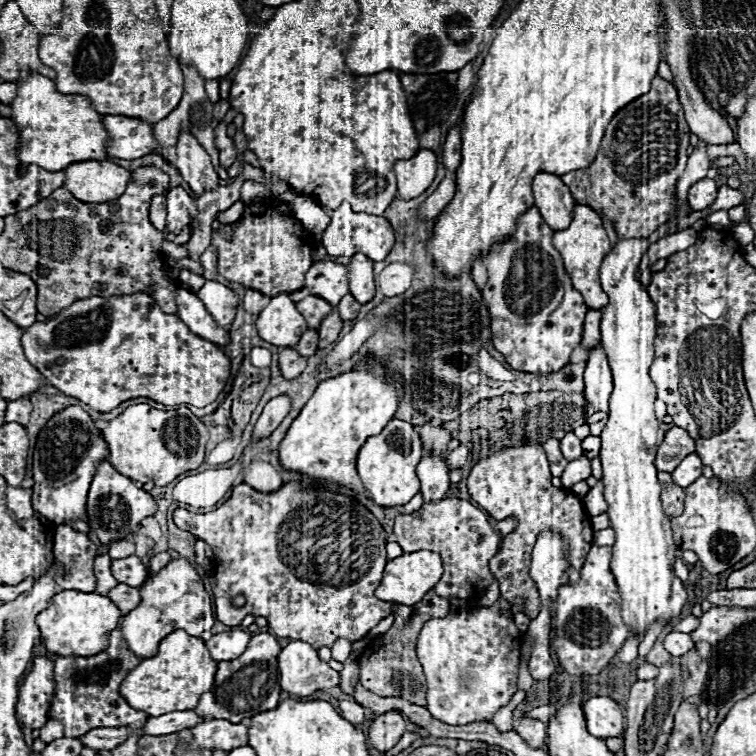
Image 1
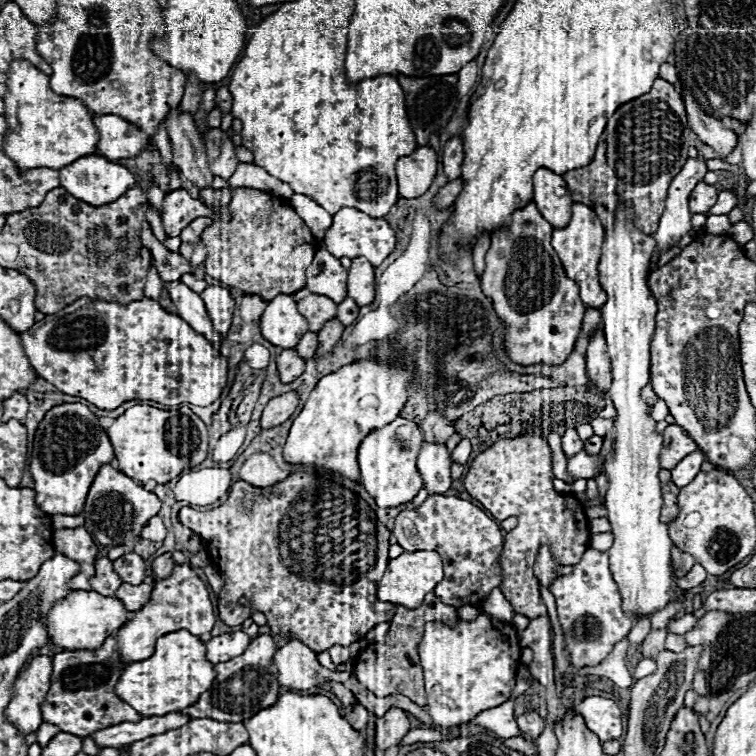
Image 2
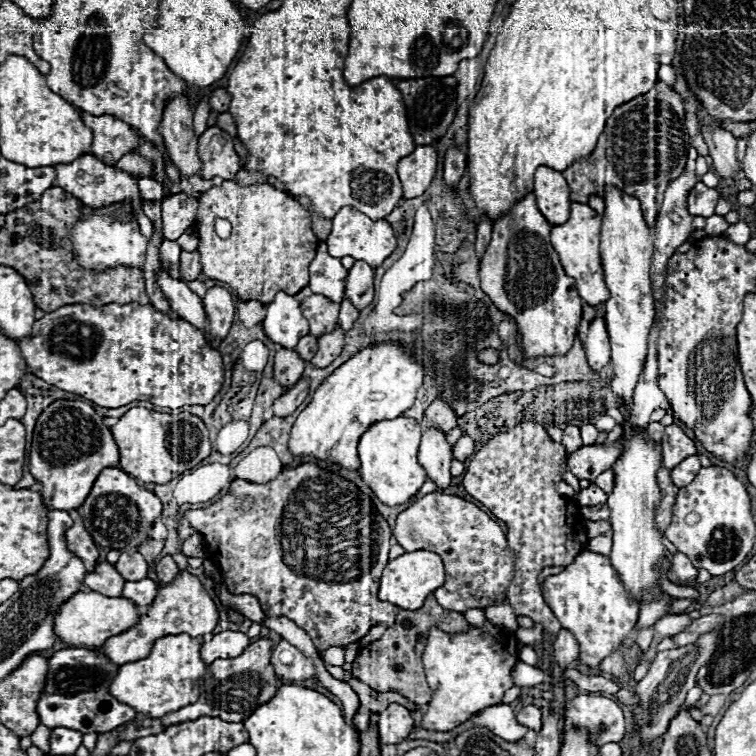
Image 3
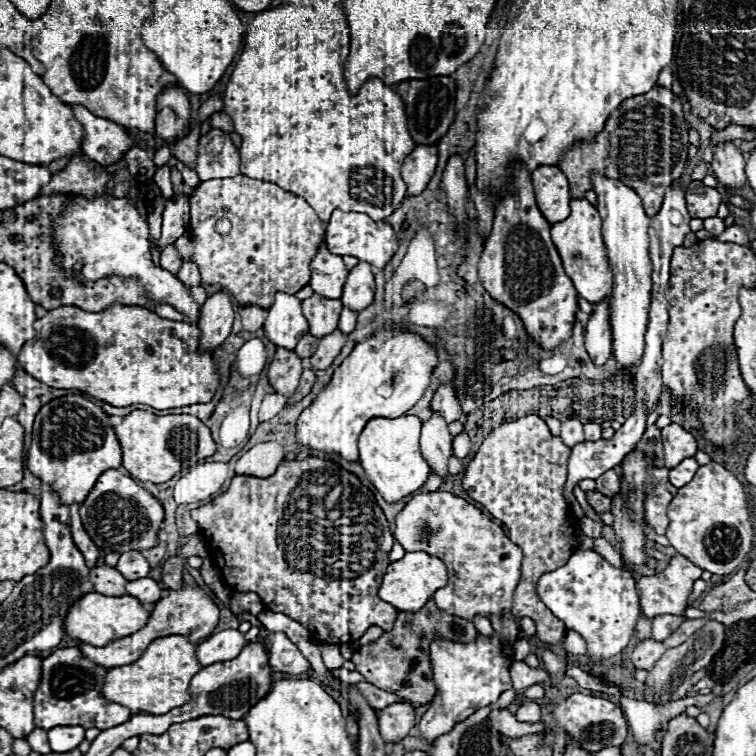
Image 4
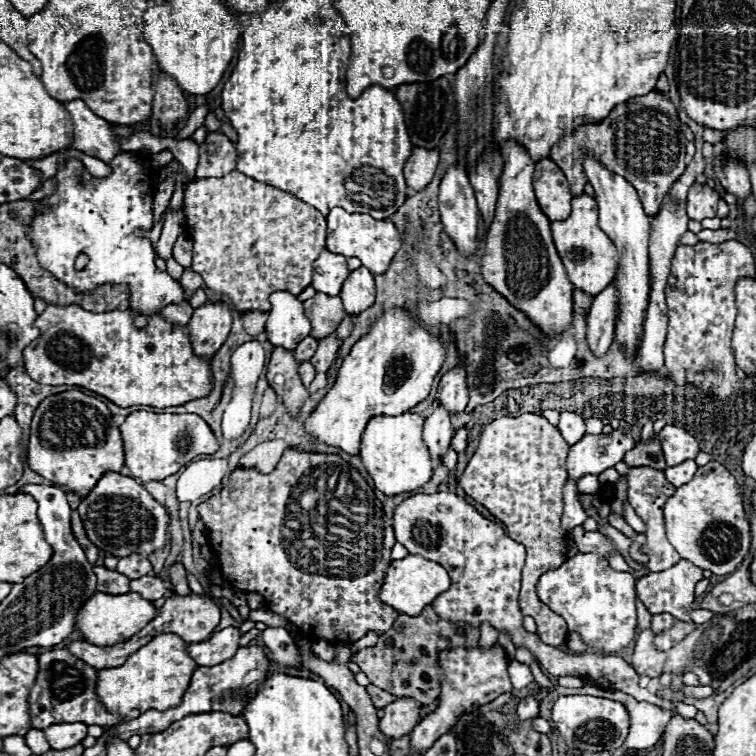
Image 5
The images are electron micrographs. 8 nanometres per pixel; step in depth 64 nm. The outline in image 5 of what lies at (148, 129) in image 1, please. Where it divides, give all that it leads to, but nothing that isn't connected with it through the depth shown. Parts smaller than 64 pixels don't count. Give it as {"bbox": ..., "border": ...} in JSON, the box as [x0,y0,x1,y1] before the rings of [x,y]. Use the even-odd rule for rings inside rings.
{"bbox":[64,100,120,162],"border":[[[72,100],[64,104],[74,122],[74,144],[72,148],[82,150],[84,154],[110,162],[114,154],[120,154],[118,134],[112,130],[112,124],[96,116],[82,100]]]}

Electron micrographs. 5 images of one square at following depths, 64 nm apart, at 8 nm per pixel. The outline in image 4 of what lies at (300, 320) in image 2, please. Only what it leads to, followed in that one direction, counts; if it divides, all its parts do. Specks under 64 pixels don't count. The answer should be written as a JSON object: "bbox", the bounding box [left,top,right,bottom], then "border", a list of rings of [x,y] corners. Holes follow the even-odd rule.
{"bbox":[264,292,308,350],"border":[[[276,292],[276,300],[268,308],[268,318],[264,322],[264,332],[272,344],[294,350],[298,340],[308,334],[308,320],[302,316],[300,304],[296,296]]]}

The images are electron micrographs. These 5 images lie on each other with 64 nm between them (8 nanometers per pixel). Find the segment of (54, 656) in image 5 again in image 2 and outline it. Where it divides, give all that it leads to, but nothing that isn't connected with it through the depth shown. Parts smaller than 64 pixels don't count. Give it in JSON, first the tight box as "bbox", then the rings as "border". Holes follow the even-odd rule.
{"bbox":[42,632,144,738],"border":[[[116,632],[110,634],[102,644],[102,648],[96,652],[78,650],[78,652],[56,654],[50,690],[42,706],[44,722],[56,724],[62,732],[78,734],[80,738],[92,734],[94,730],[116,726],[118,722],[140,722],[144,716],[114,694],[114,686],[128,664],[130,662],[124,662],[120,658]]]}

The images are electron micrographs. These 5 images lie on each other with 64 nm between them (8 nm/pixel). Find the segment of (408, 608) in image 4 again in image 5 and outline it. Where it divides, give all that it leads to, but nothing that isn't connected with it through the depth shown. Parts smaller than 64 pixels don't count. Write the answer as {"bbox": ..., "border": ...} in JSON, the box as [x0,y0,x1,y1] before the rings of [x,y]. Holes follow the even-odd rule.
{"bbox":[378,554,450,616],"border":[[[408,554],[406,558],[390,564],[390,568],[384,576],[384,584],[382,584],[378,598],[384,604],[398,610],[400,614],[418,616],[424,606],[428,606],[440,592],[444,592],[448,588],[450,588],[450,576],[438,562],[422,558],[420,554]]]}

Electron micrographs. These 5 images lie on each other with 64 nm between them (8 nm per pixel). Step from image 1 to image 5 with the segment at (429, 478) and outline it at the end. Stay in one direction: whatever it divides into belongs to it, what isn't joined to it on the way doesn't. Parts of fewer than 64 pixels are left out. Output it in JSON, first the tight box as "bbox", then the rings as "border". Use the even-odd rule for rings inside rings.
{"bbox":[422,404,454,462],"border":[[[434,404],[434,412],[426,418],[424,432],[422,432],[422,440],[434,462],[438,460],[442,462],[446,450],[450,448],[452,436],[454,436],[454,430],[452,430],[448,412],[440,404]]]}

